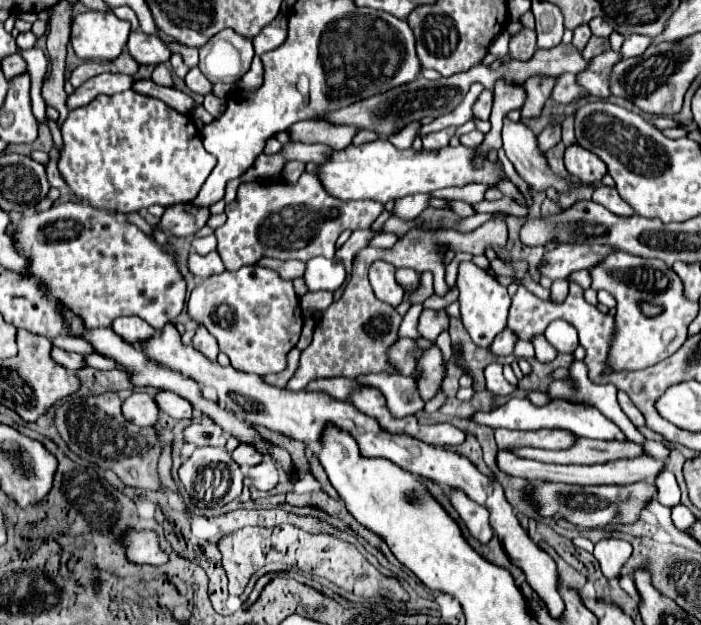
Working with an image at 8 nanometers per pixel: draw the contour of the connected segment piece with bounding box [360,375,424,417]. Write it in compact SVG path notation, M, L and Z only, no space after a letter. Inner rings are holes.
M366 375L360 381L368 383L372 387L378 387L384 393L394 417L416 415L418 411L424 409L424 401L422 401L420 393L418 393L414 377L404 377L404 375Z

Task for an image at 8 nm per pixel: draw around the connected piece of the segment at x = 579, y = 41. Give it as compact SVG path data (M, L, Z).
M580 25L578 29L574 29L574 39L572 39L572 45L578 49L578 51L582 51L584 47L586 47L586 43L588 43L588 39L592 37L592 31L590 31L590 27L588 25Z

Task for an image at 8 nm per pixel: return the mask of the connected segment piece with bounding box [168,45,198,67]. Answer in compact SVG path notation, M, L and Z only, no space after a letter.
M168 45L172 51L180 51L184 55L184 63L188 63L188 67L196 67L198 65L198 49L186 47L186 45Z

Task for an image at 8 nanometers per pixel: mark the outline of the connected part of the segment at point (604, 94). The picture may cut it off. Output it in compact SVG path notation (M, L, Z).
M606 51L598 57L594 57L588 65L588 71L582 71L578 75L580 83L584 83L584 87L588 87L590 95L598 97L598 99L608 99L610 93L610 73L612 67L620 61L620 53L616 51Z

